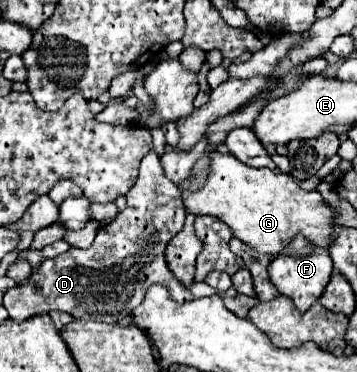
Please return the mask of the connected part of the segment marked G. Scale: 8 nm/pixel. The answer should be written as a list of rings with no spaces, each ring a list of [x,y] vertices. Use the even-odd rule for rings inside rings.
[[[212,151],[208,161],[210,161],[210,169],[208,169],[208,175],[206,175],[206,181],[202,183],[202,187],[198,191],[188,191],[188,189],[182,191],[184,209],[188,213],[218,217],[232,229],[234,237],[238,237],[240,241],[258,249],[260,253],[268,253],[274,257],[276,257],[276,253],[282,253],[282,249],[288,245],[288,241],[296,233],[302,233],[306,239],[310,239],[318,247],[324,247],[324,249],[328,247],[328,243],[332,241],[334,211],[330,205],[326,205],[326,201],[322,199],[322,195],[318,191],[300,189],[300,185],[294,181],[294,177],[290,177],[286,173],[274,173],[268,167],[264,167],[264,169],[248,167],[242,161],[238,161],[236,157],[232,157],[230,153]]]

